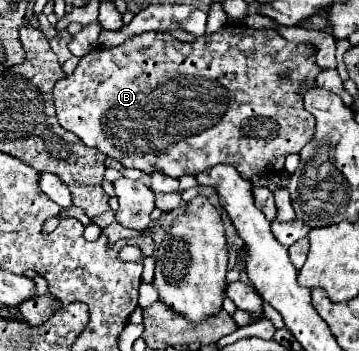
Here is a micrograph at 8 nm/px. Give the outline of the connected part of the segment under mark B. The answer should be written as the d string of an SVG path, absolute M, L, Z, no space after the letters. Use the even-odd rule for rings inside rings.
M231 25L231 27L221 27L217 33L211 35L211 41L205 43L203 37L199 37L195 43L183 43L177 41L171 33L139 33L121 43L119 47L97 47L89 55L81 57L77 69L73 71L71 77L65 77L55 83L53 89L53 99L57 107L57 119L63 125L63 129L75 133L85 145L99 149L103 155L117 159L123 167L127 169L139 169L143 173L165 173L169 177L181 177L185 173L189 175L199 175L207 169L211 169L217 163L233 165L243 179L251 179L253 175L271 175L283 171L285 157L291 153L299 153L311 139L315 131L315 117L305 111L303 107L303 93L311 87L315 87L315 77L321 71L321 67L315 63L315 55L309 43L291 43L283 39L277 31L273 29L249 29L245 25ZM305 53L305 59L295 59L297 55ZM279 73L289 73L289 79L281 79ZM303 79L309 79L309 87L301 89Z

